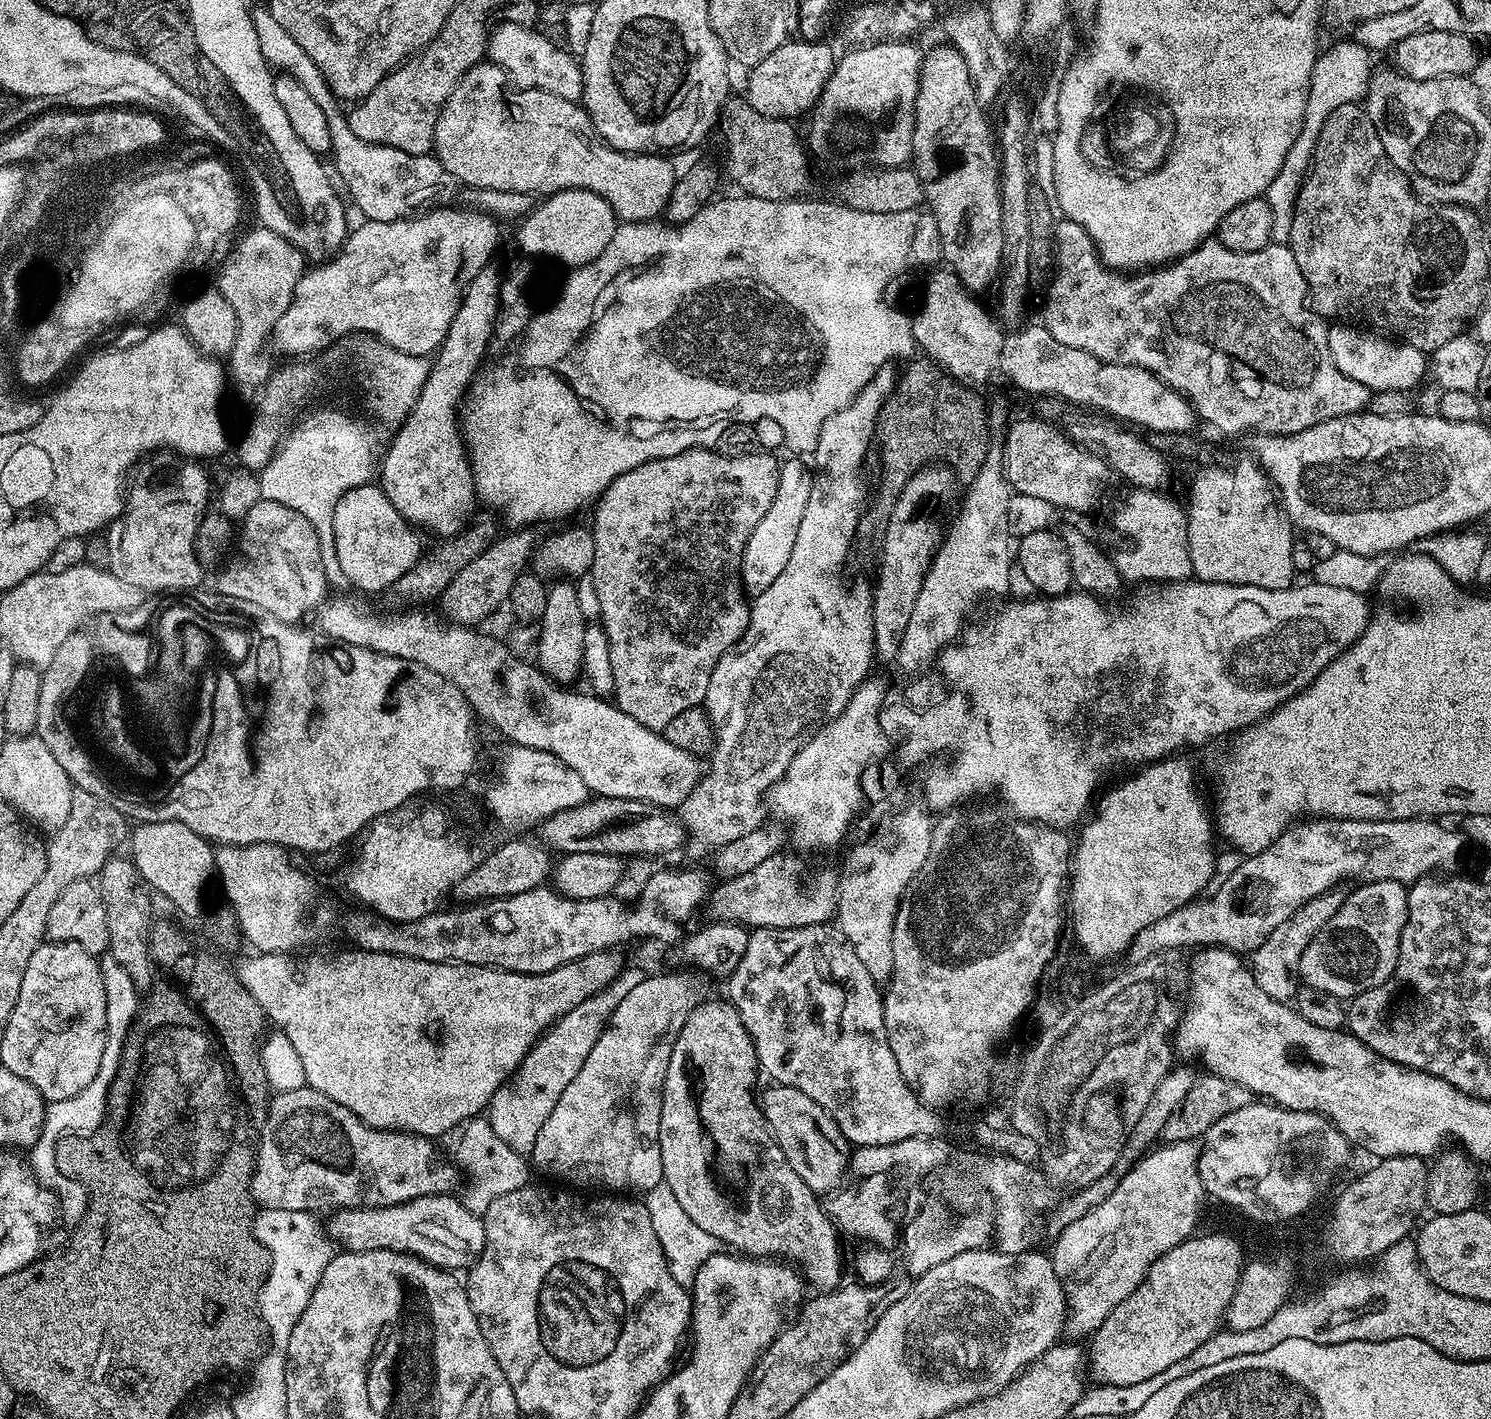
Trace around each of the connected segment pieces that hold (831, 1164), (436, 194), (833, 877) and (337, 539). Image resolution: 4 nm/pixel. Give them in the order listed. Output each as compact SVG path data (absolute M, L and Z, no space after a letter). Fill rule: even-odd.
M778 1083L770 1087L761 1096L759 1093L758 1108L760 1104L764 1111L763 1123L776 1139L786 1162L790 1162L790 1170L794 1170L794 1174L798 1174L814 1193L834 1191L844 1176L846 1180L850 1168L850 1145L842 1130L822 1106L797 1088Z
M340 102L330 108L323 108L322 114L329 123L331 153L336 170L365 219L409 219L413 214L435 206L446 206L455 201L453 199L460 190L460 183L456 176L442 166L435 155L412 155L385 144L366 143L350 130L347 113Z
M777 852L758 866L736 877L723 879L709 893L708 911L719 923L742 924L753 928L801 928L802 926L824 924L833 919L837 904L839 877L828 868L818 868L812 874L799 853Z
M369 482L348 490L334 507L334 546L342 571L357 593L391 589L406 570L410 570L422 555L421 533L398 514L386 498L384 489ZM356 587L356 588L355 588Z

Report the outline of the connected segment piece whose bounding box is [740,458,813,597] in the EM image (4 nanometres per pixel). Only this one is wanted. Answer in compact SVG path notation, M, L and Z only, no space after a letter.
M800 458L783 461L780 464L780 481L778 490L774 494L774 502L770 502L770 510L754 526L750 538L744 547L744 561L740 564L740 578L744 581L745 593L753 597L762 594L766 586L786 570L786 566L792 557L794 542L798 538L798 526L801 525L802 516L805 513L806 502L809 501L813 469L804 465Z

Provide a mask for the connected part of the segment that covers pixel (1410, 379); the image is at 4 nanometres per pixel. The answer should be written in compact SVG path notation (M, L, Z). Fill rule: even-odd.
M1336 322L1328 327L1327 344L1340 373L1362 382L1371 391L1411 391L1428 370L1427 355L1416 347L1393 340L1348 322ZM1382 337L1382 338L1380 338ZM1386 339L1388 340L1386 340Z

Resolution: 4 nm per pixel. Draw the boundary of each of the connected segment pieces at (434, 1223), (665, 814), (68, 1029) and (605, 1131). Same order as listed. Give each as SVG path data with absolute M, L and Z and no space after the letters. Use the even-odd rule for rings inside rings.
M423 1196L405 1204L395 1204L385 1208L342 1208L329 1215L332 1217L328 1220L328 1226L326 1222L326 1232L339 1247L341 1244L348 1254L359 1254L370 1250L394 1250L416 1256L435 1268L464 1270L476 1263L476 1257L484 1249L484 1221L479 1216L469 1215L466 1219L468 1224L464 1220L458 1221L457 1224L447 1224L444 1221L444 1202L446 1202L444 1196Z
M589 798L573 808L543 820L543 843L558 854L606 854L624 856L664 856L674 848L685 847L686 831L679 815L667 808L643 804L641 800Z
M57 940L40 944L26 965L16 1009L7 1030L6 1066L19 1078L30 1082L45 1101L68 1101L81 1095L94 1080L103 1062L106 1030L106 986L99 959L74 942Z
M684 971L688 972L664 972L661 976L648 974L643 982L619 1002L598 1042L594 1042L590 1054L586 1054L582 1070L574 1074L570 1086L562 1090L562 1098L558 1098L558 1104L554 1110L550 1110L550 1118L542 1122L542 1130L538 1130L538 1138L530 1154L533 1165L536 1163L542 1171L580 1190L638 1194L636 1192L647 1192L665 1179L658 1140L663 1079L666 1078L667 1063L670 1062L676 1033L691 1009L700 1004L708 992L707 986L700 981L699 971Z

